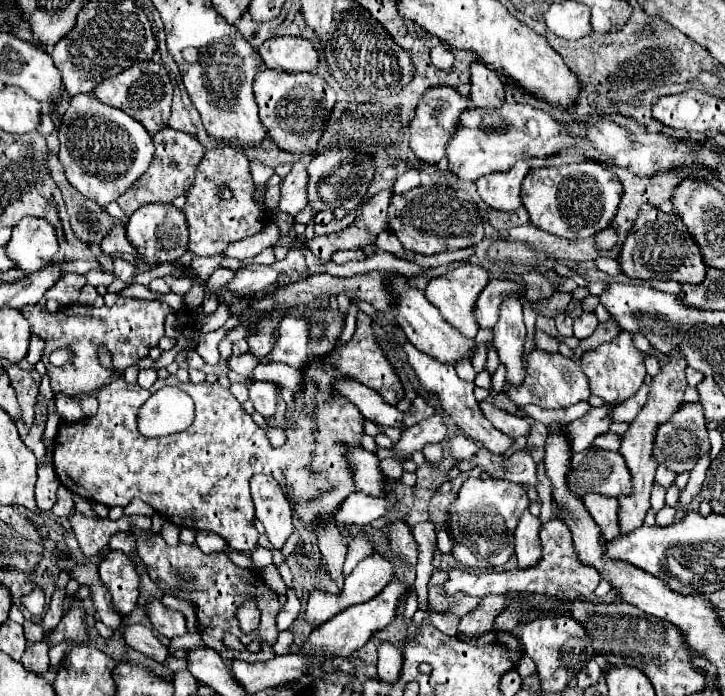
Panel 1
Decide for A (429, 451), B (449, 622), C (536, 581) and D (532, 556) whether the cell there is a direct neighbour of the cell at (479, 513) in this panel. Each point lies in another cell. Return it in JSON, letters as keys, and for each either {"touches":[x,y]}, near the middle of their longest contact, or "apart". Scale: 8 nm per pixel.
{"A":"apart","B":"apart","C":{"touches":[487,570]},"D":{"touches":[514,529]}}

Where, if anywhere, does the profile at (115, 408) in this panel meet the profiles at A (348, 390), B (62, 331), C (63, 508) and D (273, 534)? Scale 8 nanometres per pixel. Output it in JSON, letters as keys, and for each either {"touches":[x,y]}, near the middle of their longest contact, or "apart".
{"A":{"touches":[364,385]},"B":{"touches":[104,384]},"C":{"touches":[66,488]},"D":{"touches":[277,482]}}

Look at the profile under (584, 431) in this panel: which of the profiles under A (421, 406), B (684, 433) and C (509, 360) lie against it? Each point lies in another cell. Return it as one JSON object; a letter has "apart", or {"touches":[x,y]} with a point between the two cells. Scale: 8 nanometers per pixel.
{"A":"apart","B":"apart","C":"apart"}

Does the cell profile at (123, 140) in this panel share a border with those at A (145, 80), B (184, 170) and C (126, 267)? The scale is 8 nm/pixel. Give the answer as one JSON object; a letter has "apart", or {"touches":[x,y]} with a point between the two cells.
{"A":{"touches":[123,111]},"B":{"touches":[142,172]},"C":"apart"}

